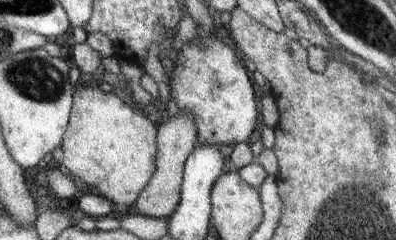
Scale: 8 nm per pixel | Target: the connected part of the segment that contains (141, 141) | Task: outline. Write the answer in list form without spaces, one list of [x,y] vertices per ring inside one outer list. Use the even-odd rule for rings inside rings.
[[[82,88],[73,94],[68,128],[62,139],[62,166],[90,185],[102,198],[116,204],[135,204],[155,173],[156,125],[135,113],[122,96],[99,88]]]

